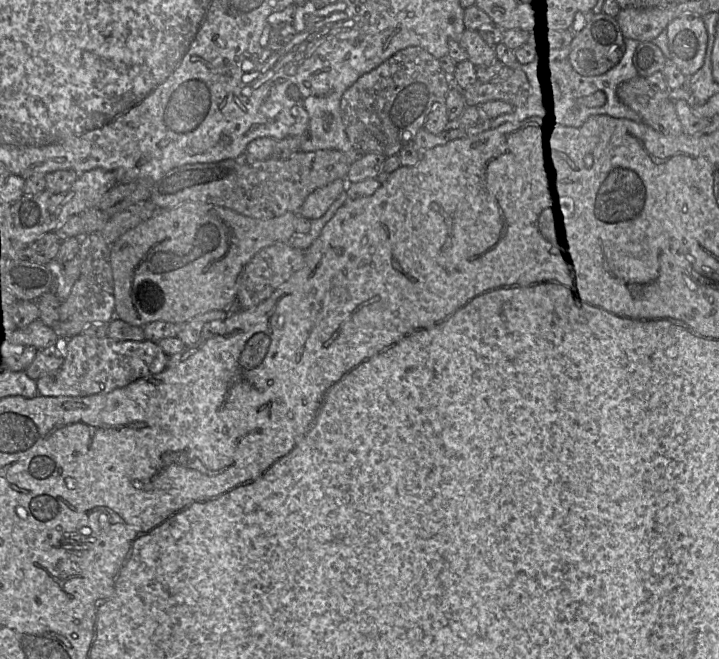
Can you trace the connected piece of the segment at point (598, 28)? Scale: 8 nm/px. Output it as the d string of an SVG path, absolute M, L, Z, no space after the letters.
M605 13L594 14L577 33L568 47L568 58L572 68L582 76L597 76L608 72L618 64L625 50L623 36L616 17Z

